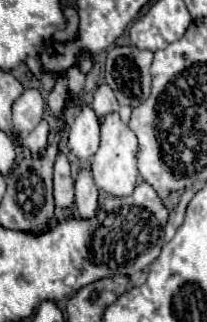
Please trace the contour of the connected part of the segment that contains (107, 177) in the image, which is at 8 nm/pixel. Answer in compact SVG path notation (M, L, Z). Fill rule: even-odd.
M110 113L102 119L102 137L100 137L100 147L90 159L92 163L92 175L94 183L100 191L106 195L114 197L126 197L134 191L136 187L136 177L138 177L138 167L136 167L136 151L138 151L138 141L132 129L120 119L118 113Z

